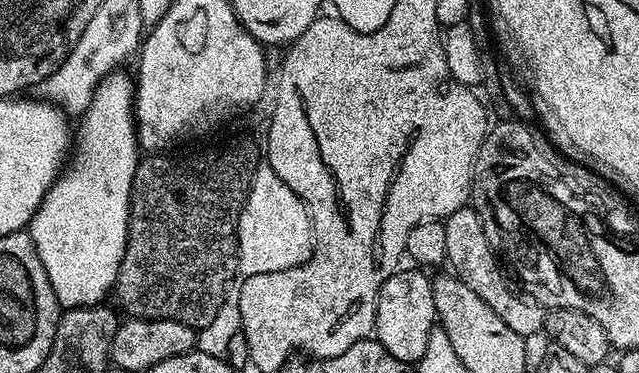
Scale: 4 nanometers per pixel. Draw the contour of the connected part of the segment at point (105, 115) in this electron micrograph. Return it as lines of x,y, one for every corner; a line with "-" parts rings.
111,72
99,83
91,98
91,103
80,115
80,121
76,126
76,145
73,147
72,153
69,155
68,161
65,163
64,169
58,175
58,179
52,184
52,188
44,196
44,200
40,204
40,208
32,216
28,233
36,252
40,256
40,264
44,264
44,272
48,272
48,280
52,284
52,292
56,292
59,307
73,308
76,306
96,306
107,301
106,293
114,290
114,281
118,275
120,264
124,260
124,248
126,247
126,237
128,236
128,228
130,227
130,197
132,196
132,188
134,187
134,177
136,176
136,168
140,161
140,147
138,144
138,127
136,125
136,115
134,113
134,95
136,93
135,83
123,72

